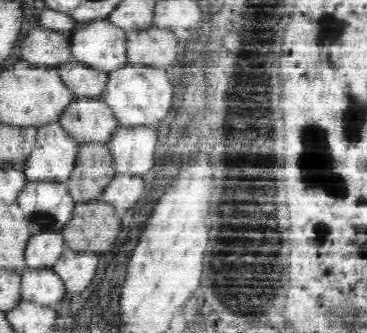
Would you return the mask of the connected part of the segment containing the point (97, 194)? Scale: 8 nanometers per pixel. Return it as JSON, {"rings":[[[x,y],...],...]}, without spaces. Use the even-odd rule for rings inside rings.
{"rings":[[[84,143],[66,183],[73,200],[86,203],[100,200],[116,175],[108,143]]]}

